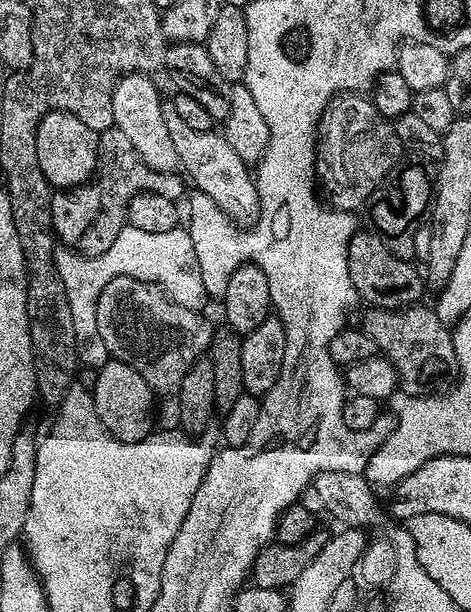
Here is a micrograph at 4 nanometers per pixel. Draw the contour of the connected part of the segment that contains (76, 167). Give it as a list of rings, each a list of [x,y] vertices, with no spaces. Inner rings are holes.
[[[53,110],[46,113],[37,129],[37,163],[41,163],[41,175],[50,183],[52,190],[72,189],[88,184],[96,176],[99,168],[99,133],[89,128],[77,115],[65,111]]]

